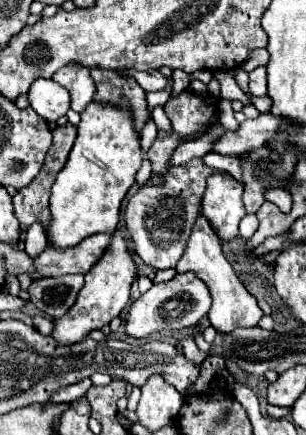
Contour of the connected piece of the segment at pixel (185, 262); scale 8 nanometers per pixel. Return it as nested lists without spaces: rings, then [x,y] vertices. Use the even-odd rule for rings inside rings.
[[[205,217],[197,219],[197,223],[193,227],[193,233],[191,233],[191,239],[189,239],[189,245],[187,245],[183,257],[179,259],[175,271],[177,273],[195,273],[209,287],[209,293],[211,293],[211,299],[213,299],[211,309],[209,309],[209,321],[217,331],[231,333],[237,327],[253,327],[263,317],[263,311],[259,309],[257,301],[247,293],[247,289],[243,289],[243,285],[237,279],[233,267],[225,259],[225,255],[221,251],[221,241],[213,233],[213,229],[205,221]]]

